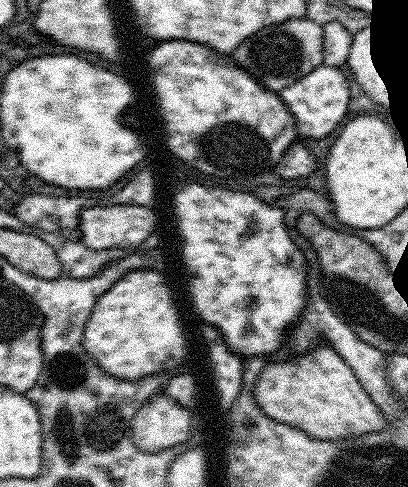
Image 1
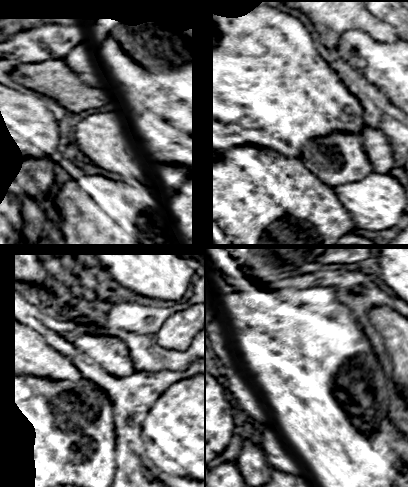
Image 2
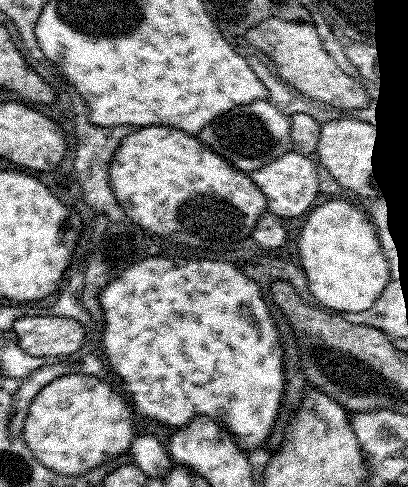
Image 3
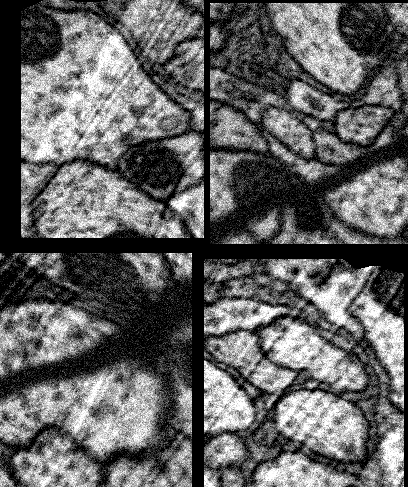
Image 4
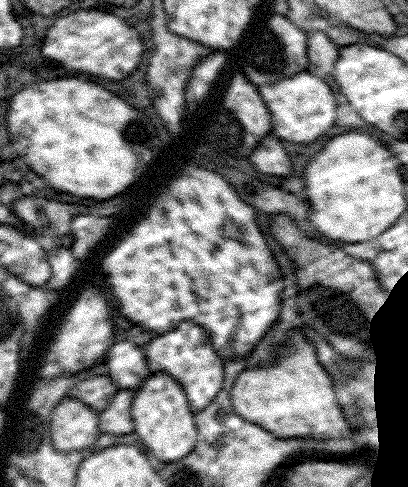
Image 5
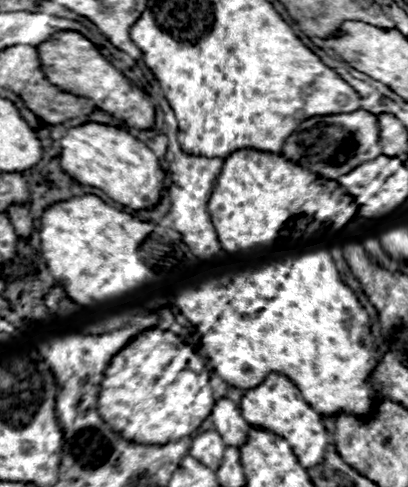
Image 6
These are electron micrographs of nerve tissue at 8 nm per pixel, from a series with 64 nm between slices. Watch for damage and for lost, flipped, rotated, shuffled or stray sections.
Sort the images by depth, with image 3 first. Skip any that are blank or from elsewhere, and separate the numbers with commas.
3, 5, 1, 6, 4, 2

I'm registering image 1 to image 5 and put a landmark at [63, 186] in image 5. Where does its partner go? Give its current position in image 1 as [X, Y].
[52, 177]

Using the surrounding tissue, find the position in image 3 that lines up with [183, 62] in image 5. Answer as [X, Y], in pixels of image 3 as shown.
[110, 147]

